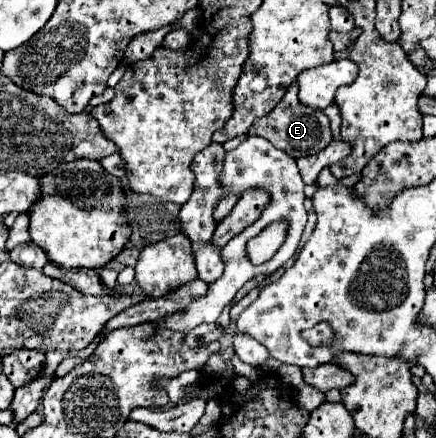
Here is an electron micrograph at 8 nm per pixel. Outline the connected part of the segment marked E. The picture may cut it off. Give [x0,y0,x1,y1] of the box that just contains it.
[249,83,331,159]

